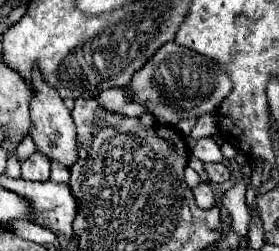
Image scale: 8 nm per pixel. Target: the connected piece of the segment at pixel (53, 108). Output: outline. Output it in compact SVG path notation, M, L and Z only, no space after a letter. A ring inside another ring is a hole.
M38 67L32 69L32 91L34 91L34 95L32 95L32 101L30 101L30 121L32 121L30 135L32 135L34 143L38 145L40 153L44 153L52 161L60 161L62 165L70 167L76 161L76 155L78 155L76 131L74 131L70 111L66 109L62 97L56 93L56 89L50 87L44 81Z

